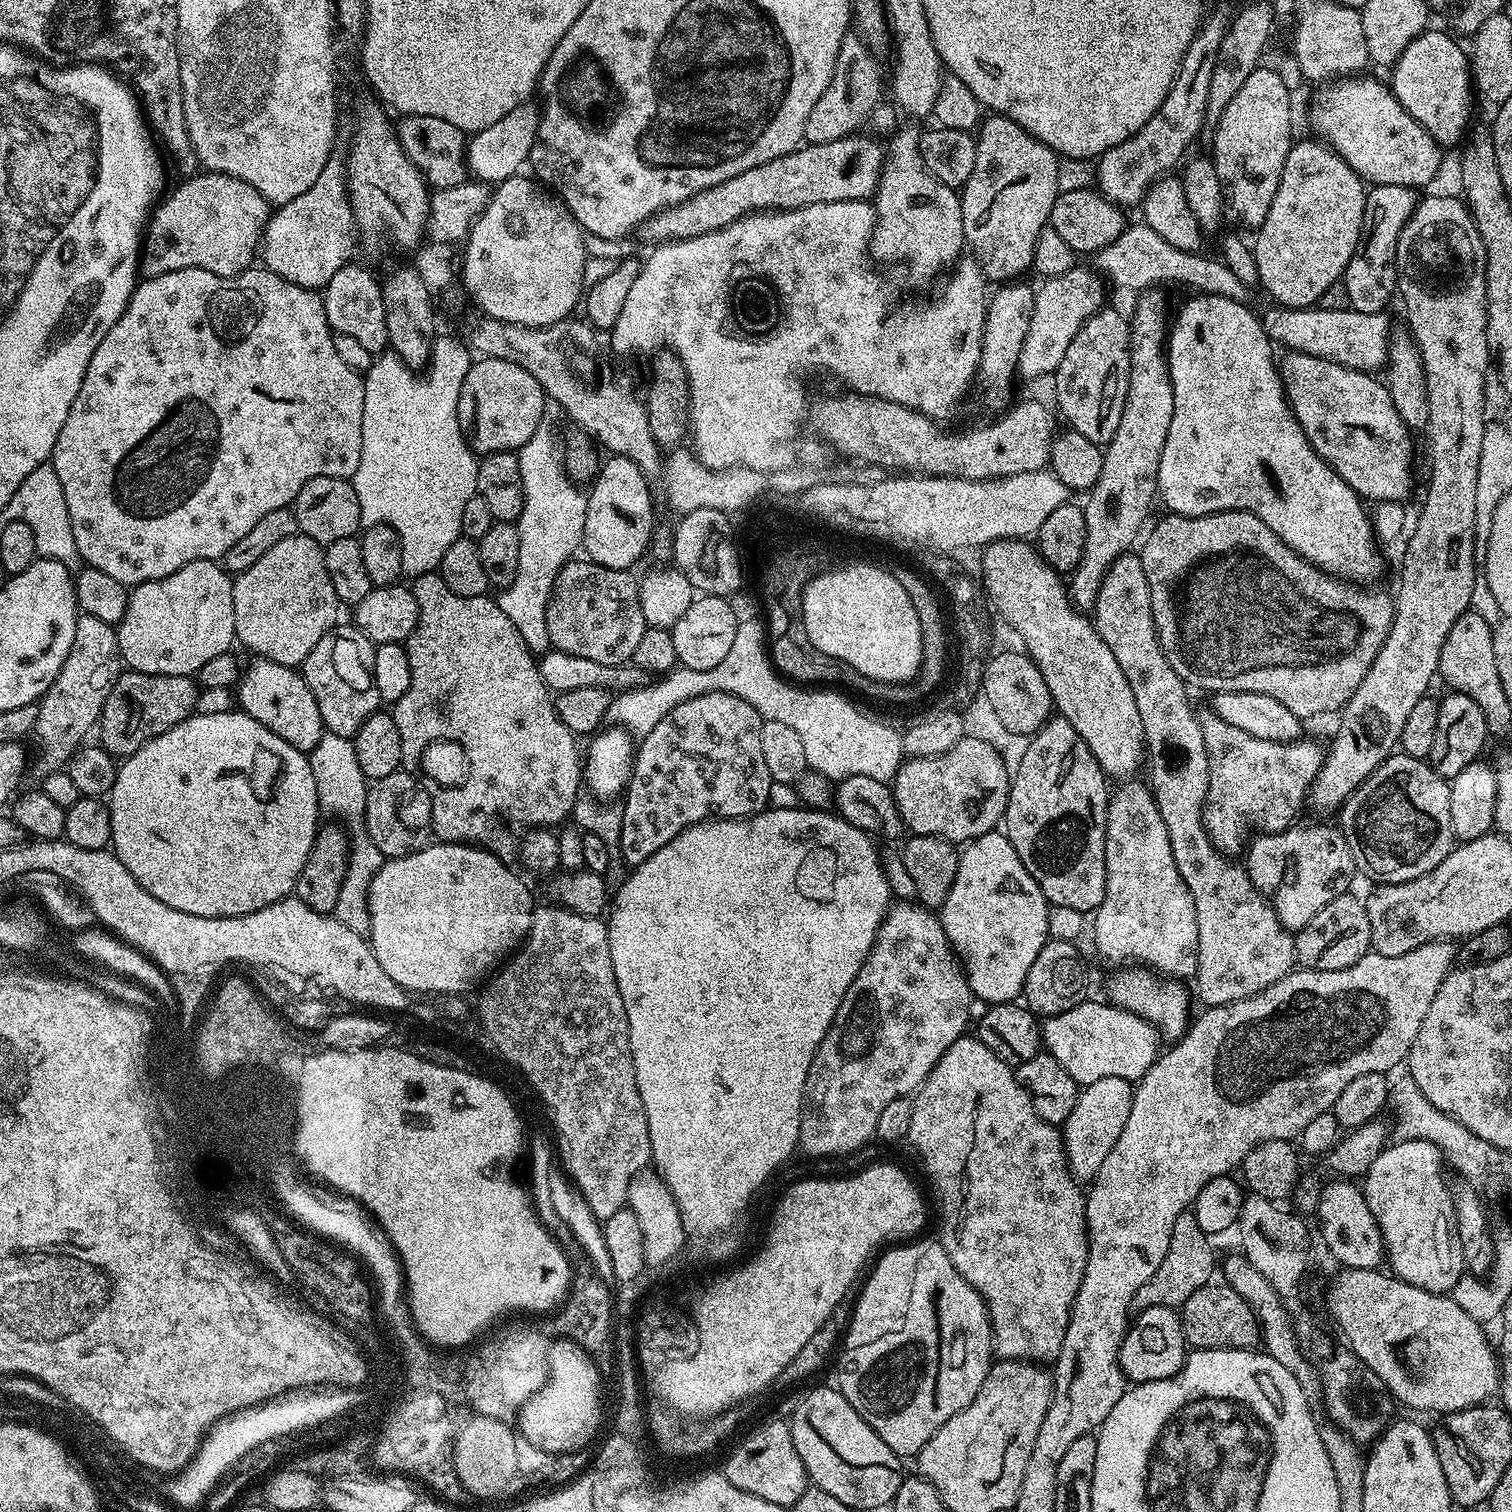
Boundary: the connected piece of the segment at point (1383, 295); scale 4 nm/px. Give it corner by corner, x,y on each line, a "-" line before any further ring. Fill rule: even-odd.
1378,184
1367,189
1360,241
1342,277
1342,283
1346,286
1348,308
1351,311
1378,314
1387,309
1386,306
1391,302
1392,296
1394,300
1398,292
1396,287
1398,238
1402,234
1402,226
1406,226
1410,214
1414,214
1417,203
1418,192
1415,188

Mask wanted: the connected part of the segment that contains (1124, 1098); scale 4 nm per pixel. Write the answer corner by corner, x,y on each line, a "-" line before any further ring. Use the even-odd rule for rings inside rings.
1118,1077
1101,1078
1079,1089
1074,1110
1070,1110
1070,1118
1066,1118
1062,1125
1068,1171
1077,1181
1091,1181
1106,1154
1114,1150
1118,1134
1122,1134
1122,1126
1126,1126
1126,1118
1130,1118
1133,1091
1133,1081

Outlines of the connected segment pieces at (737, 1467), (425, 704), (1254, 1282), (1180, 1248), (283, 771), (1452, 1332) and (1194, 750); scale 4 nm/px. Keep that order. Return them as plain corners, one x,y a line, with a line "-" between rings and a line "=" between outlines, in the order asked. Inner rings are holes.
777,1419
754,1429
729,1454
728,1461
722,1467
722,1475
738,1486
738,1490
746,1490
788,1510
798,1502
798,1498
802,1498
802,1494
810,1487
810,1481
802,1458
798,1458
798,1450
794,1450
791,1427
783,1419
=
439,571
427,572
415,577
411,581
410,587
414,598
418,602
418,622
406,641
408,658
410,660
410,690
406,690
406,694
402,694
402,698
398,698
395,704
391,705
390,711
392,717
394,720
402,720
406,716
408,718
420,718
420,720
424,716
434,716
436,720
464,720
464,728
492,728
496,732
506,734
506,738
516,742
516,748
518,748
516,772
514,772
514,768
510,772
512,774
512,782
510,782
512,810
518,814
518,818
524,818
524,826
527,826
529,829
551,829
553,826
563,825
567,821
564,819
567,816
569,819
573,815
576,801
582,792
582,752
581,749
580,752
576,749
576,743
578,743
576,733
569,730
566,722
562,722
562,718
558,718
553,693
544,684
538,667
537,657
526,646
522,634
518,634
518,626
514,626
514,622
510,622
510,618
506,618
506,614
502,614
500,605
495,599
488,600
489,597
487,595
459,596
454,594
454,590
450,590
450,586
446,586
446,582
440,577
=
1243,1254
1228,1256
1225,1260
1223,1257
1222,1272
1223,1268
1223,1279
1226,1283
1234,1290
1238,1290
1238,1294
1242,1294
1242,1298
1246,1298
1246,1302
1251,1304
1253,1310
1256,1311
1256,1317
1260,1322
1262,1333
1263,1351
1273,1356
1278,1362
1285,1364
1296,1375
1300,1384
1305,1386
1311,1385
1311,1380
1317,1379
1317,1369
1314,1367
1313,1361
1306,1355
1305,1349
1302,1347
1301,1338
1299,1340
1296,1337
1296,1332
1292,1329
1294,1317
1290,1313
1289,1308
1283,1304
1277,1290
1270,1286
1270,1282
1251,1265
=
1192,1211
1178,1214
1178,1222
1174,1222
1174,1234
1170,1234
1170,1250
1166,1250
1166,1258
1162,1258
1162,1266
1154,1270
1150,1282
1137,1290
1132,1299
1132,1312
1139,1314
1154,1306
1166,1306
1179,1309
1202,1286
1213,1279
1212,1271
1217,1271
1218,1256
1212,1249
1213,1241
1198,1226
1198,1218
=
239,710
201,716
193,714
166,730
166,734
158,734
158,738
147,740
134,755
127,757
117,767
116,781
107,805
112,823
110,848
116,853
122,866
126,866
126,870
130,870
130,874
134,874
139,884
147,892
154,894
158,902
166,902
166,906
174,906
174,910
206,918
250,914
283,900
285,896
293,895
298,874
302,874
302,866
306,866
306,858
310,858
310,850
314,846
318,825
322,820
314,774
310,770
307,755
290,746
290,742
282,742
278,734
266,730
266,726
254,722
254,718
=
1344,1268
1332,1280
1332,1289
1328,1292
1328,1312
1336,1319
1341,1334
1348,1339
1348,1344
1352,1347
1351,1355
1372,1370
1377,1381
1388,1387
1389,1394
1394,1399
1401,1400
1408,1408
1417,1408
1420,1412
1440,1412
1439,1414
1461,1412
1467,1408
1478,1408
1481,1404
1489,1403
1499,1393
1501,1361
1498,1359
1497,1349
1493,1341
1492,1344
1488,1341
1488,1336
1484,1333
1485,1325
1481,1321
1470,1318
1470,1314
1466,1314
1466,1310
1462,1310
1462,1306
1458,1306
1458,1302
1454,1302
1451,1295
1422,1290
1380,1268
=
1135,551
1124,552
1106,570
1098,589
1094,623
1102,642
1110,646
1118,666
1122,666
1126,682
1130,682
1130,691
1142,718
1147,768
1149,764
1147,779
1152,796
1158,806
1158,814
1162,814
1162,822
1166,822
1166,834
1170,834
1174,866
1178,866
1178,874
1182,874
1182,882
1186,882
1186,890
1190,890
1190,898
1194,898
1194,914
1198,922
1194,983
1201,1005
1217,1008
1219,1004
1250,998
1297,967
1296,937
1282,926
1282,922
1278,922
1278,914
1274,914
1271,902
1250,882
1247,867
1243,863
1235,864
1237,861
1233,857
1221,854
1204,829
1204,804
1208,801
1208,751
1202,738
1200,718
1197,709
1192,709
1188,701
1188,685
1170,666
1156,637
1150,606
1150,582
1146,582
1146,570
1142,570
1142,562

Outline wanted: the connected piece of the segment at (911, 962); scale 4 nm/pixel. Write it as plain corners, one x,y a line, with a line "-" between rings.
916,902
893,903
880,924
876,941
870,954
864,959
862,970
858,970
854,982
850,982
850,986
842,998
842,1006
838,1006
838,1014
834,1014
834,1022
814,1054
814,1062
810,1066
806,1089
806,1111
804,1119
800,1121
802,1148
805,1148
812,1156
844,1156
847,1152
858,1151
868,1139
871,1141
876,1135
878,1118
882,1114
882,1109
889,1102
894,1102
894,1098
912,1096
930,1074
930,1070
934,1070
934,1066
940,1061
942,1054
946,1054
946,1050
950,1050
950,1046
959,1036
965,1035
967,1028
964,1027
967,1024
969,1027
970,1024
970,1006
973,999
968,978
964,975
963,967
956,953
952,950
952,944
942,930
937,913

